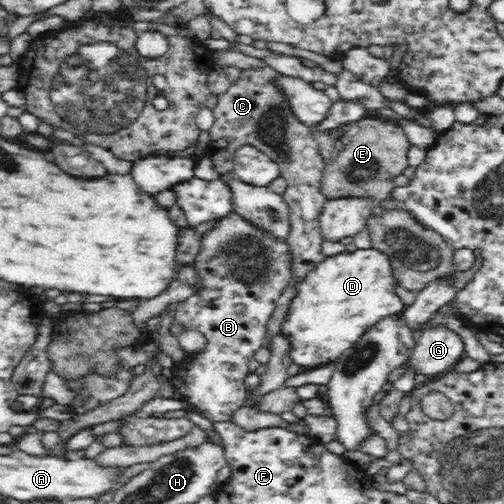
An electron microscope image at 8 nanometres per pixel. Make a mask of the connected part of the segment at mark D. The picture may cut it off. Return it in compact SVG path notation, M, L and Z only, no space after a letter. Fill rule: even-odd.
M357 248L354 252L345 252L324 257L314 270L306 274L297 287L288 313L282 322L280 330L293 339L292 362L300 366L314 368L329 362L337 361L348 349L357 344L372 326L378 325L394 314L401 314L406 310L406 304L396 294L398 288L397 275L394 274L392 256L383 250L371 248Z

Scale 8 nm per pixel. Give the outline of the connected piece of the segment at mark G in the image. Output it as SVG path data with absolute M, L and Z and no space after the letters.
M445 326L428 328L415 341L410 356L390 373L390 382L397 381L408 372L433 380L448 373L465 357L462 339Z

